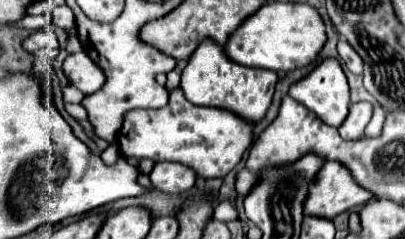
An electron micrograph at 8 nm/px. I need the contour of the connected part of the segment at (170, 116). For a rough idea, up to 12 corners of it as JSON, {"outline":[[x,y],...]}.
{"outline":[[181,89],[123,117],[123,157],[225,177],[253,141],[231,111]]}

